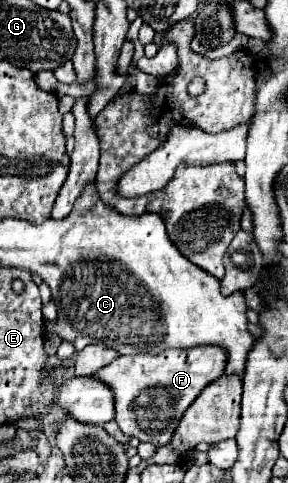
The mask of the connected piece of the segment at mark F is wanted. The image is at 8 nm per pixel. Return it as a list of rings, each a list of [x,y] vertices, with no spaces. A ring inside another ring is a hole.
[[[190,348],[190,352],[178,352],[170,350],[162,356],[118,356],[112,364],[106,368],[100,368],[92,378],[106,384],[114,394],[114,410],[116,410],[116,422],[120,430],[128,436],[136,436],[140,442],[150,442],[154,446],[164,446],[170,442],[170,436],[182,416],[182,412],[196,400],[196,396],[202,392],[206,384],[222,376],[222,368],[226,366],[226,354],[222,354],[220,348]],[[142,392],[152,392],[152,404],[136,404],[136,398]]]

